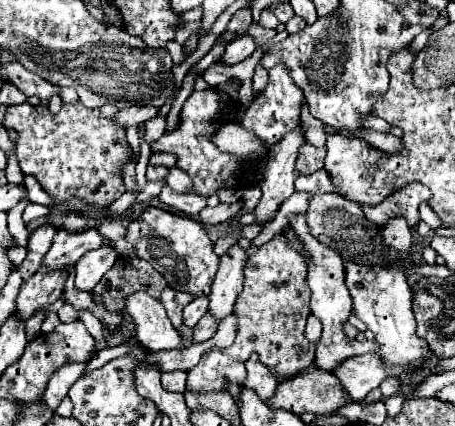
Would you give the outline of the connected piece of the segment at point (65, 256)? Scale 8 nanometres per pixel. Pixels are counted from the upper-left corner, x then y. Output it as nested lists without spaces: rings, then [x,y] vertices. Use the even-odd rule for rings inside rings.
[[[86,229],[82,233],[62,233],[58,231],[54,235],[54,243],[50,247],[50,251],[46,253],[44,261],[48,267],[62,267],[62,265],[74,265],[84,253],[98,249],[98,247],[112,247],[112,241],[102,237],[98,229]]]

